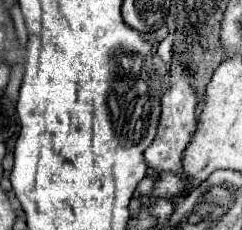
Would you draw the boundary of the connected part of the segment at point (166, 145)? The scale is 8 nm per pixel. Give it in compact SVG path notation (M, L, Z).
M177 56L171 62L171 88L163 94L161 104L163 104L163 112L161 112L159 132L155 136L155 142L145 152L145 162L157 174L179 172L183 150L189 144L189 140L195 132L195 124L197 124L197 96L195 96L195 90L191 88L191 78L189 78L187 70L179 64Z

